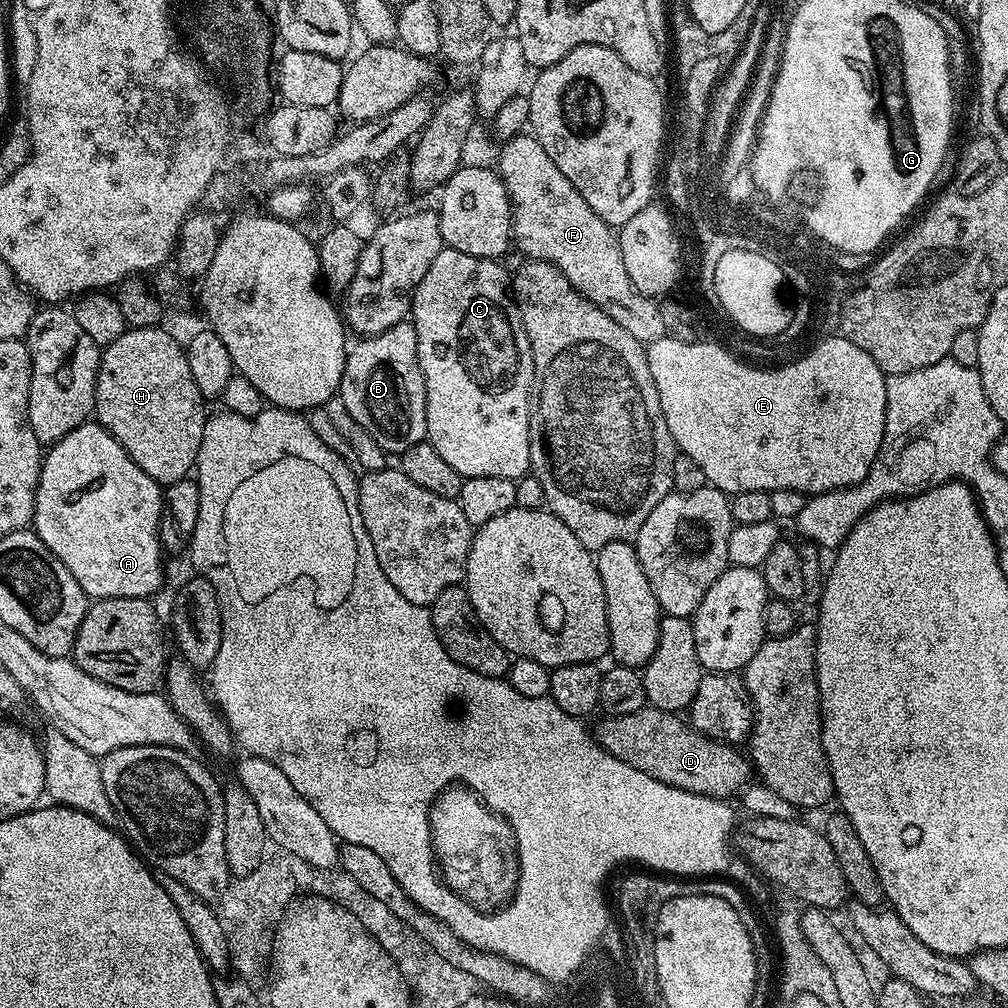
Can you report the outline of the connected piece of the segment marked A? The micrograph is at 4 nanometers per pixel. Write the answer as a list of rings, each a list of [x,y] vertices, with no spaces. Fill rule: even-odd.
[[[89,422],[70,430],[62,437],[57,444],[51,445],[43,453],[42,463],[40,465],[40,477],[36,487],[36,501],[32,511],[31,527],[34,529],[38,539],[47,546],[49,550],[74,574],[78,586],[90,598],[103,598],[105,596],[121,596],[122,598],[152,598],[155,592],[159,590],[160,583],[164,580],[164,560],[162,549],[160,547],[160,510],[162,507],[162,488],[157,484],[154,478],[147,476],[141,468],[126,454],[126,450],[117,440],[112,437],[99,422]]]

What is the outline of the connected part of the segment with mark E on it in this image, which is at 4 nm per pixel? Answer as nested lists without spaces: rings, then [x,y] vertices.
[[[670,335],[659,336],[658,339],[651,341],[647,345],[646,351],[648,353],[648,365],[650,366],[650,374],[654,378],[654,386],[660,395],[660,405],[662,406],[662,414],[666,418],[666,426],[670,426],[670,434],[674,438],[677,449],[683,455],[694,458],[694,462],[698,462],[698,466],[702,469],[702,474],[706,474],[708,484],[711,487],[717,488],[719,492],[725,494],[735,494],[737,492],[745,492],[746,490],[762,490],[766,493],[774,491],[796,491],[803,494],[815,494],[818,492],[829,492],[830,490],[838,490],[839,488],[849,488],[858,482],[862,482],[862,478],[866,478],[866,474],[870,474],[870,466],[874,466],[874,458],[878,458],[878,450],[882,446],[882,438],[884,437],[884,427],[886,426],[886,374],[878,366],[878,362],[874,362],[874,358],[870,358],[870,354],[866,354],[866,350],[858,350],[858,346],[854,346],[854,342],[847,341],[846,338],[830,337],[828,339],[821,339],[819,342],[813,343],[811,347],[805,351],[804,359],[800,360],[800,364],[796,367],[769,367],[765,370],[763,367],[752,368],[752,364],[745,362],[740,368],[736,368],[734,361],[729,360],[726,351],[718,352],[715,346],[691,344],[690,342],[682,342],[675,340]]]

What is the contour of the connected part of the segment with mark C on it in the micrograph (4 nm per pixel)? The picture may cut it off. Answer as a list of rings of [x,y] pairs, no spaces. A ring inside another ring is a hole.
[[[443,248],[430,262],[430,270],[426,270],[426,278],[418,282],[418,286],[412,292],[410,301],[410,323],[414,326],[418,338],[418,362],[422,366],[422,374],[426,382],[426,437],[427,443],[442,454],[442,459],[454,466],[458,474],[465,478],[510,478],[521,480],[529,475],[532,463],[530,462],[530,438],[528,437],[528,415],[532,409],[534,385],[534,358],[530,350],[530,338],[526,338],[526,330],[522,326],[522,318],[518,314],[516,304],[512,301],[510,291],[510,272],[503,268],[500,260],[487,260],[486,258],[474,258],[470,254],[462,254],[453,248]]]

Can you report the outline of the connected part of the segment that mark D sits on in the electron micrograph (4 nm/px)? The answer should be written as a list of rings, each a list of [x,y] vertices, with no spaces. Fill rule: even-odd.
[[[645,706],[634,714],[608,716],[605,724],[594,728],[594,735],[614,758],[622,758],[634,770],[642,770],[642,774],[650,774],[650,778],[658,778],[666,786],[678,786],[703,796],[735,797],[749,783],[749,757],[739,747],[703,736],[691,723],[680,719],[675,712]]]

